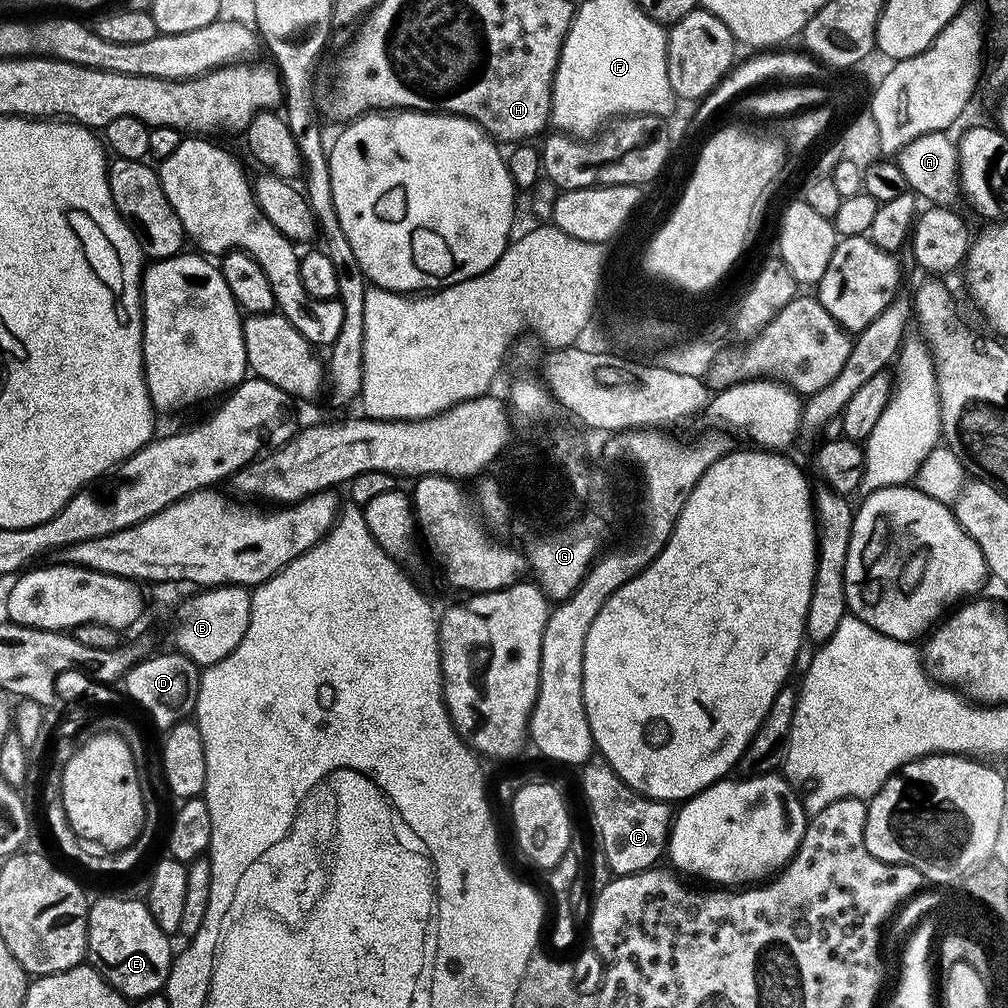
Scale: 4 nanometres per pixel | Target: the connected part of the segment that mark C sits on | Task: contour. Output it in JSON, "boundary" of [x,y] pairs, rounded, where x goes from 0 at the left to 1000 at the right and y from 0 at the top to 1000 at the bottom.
{"boundary":[[[588,752],[574,763],[575,782],[579,785],[579,794],[587,801],[587,810],[591,813],[591,821],[595,824],[595,837],[599,840],[599,853],[603,861],[611,869],[624,869],[630,865],[642,865],[644,861],[656,856],[663,839],[663,829],[667,826],[669,802],[666,797],[658,794],[646,794],[644,790],[636,790],[630,786],[609,763],[598,754]]]}

